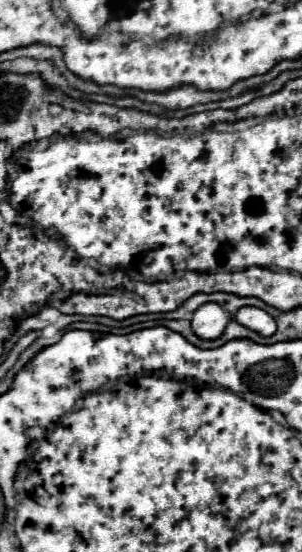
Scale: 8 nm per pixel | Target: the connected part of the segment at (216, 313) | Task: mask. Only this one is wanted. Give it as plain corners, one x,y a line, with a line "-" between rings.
217,303
201,305
191,319
191,329
199,339
217,339
225,331
229,323
227,311
221,309

